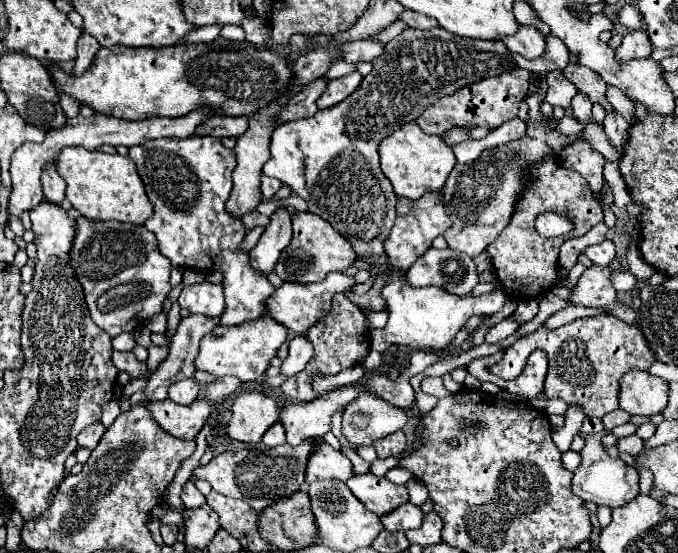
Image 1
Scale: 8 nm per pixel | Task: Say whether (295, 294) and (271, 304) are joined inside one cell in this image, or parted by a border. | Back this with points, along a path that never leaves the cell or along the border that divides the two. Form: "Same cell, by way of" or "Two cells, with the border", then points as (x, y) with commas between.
Same cell, by way of (284, 304)

